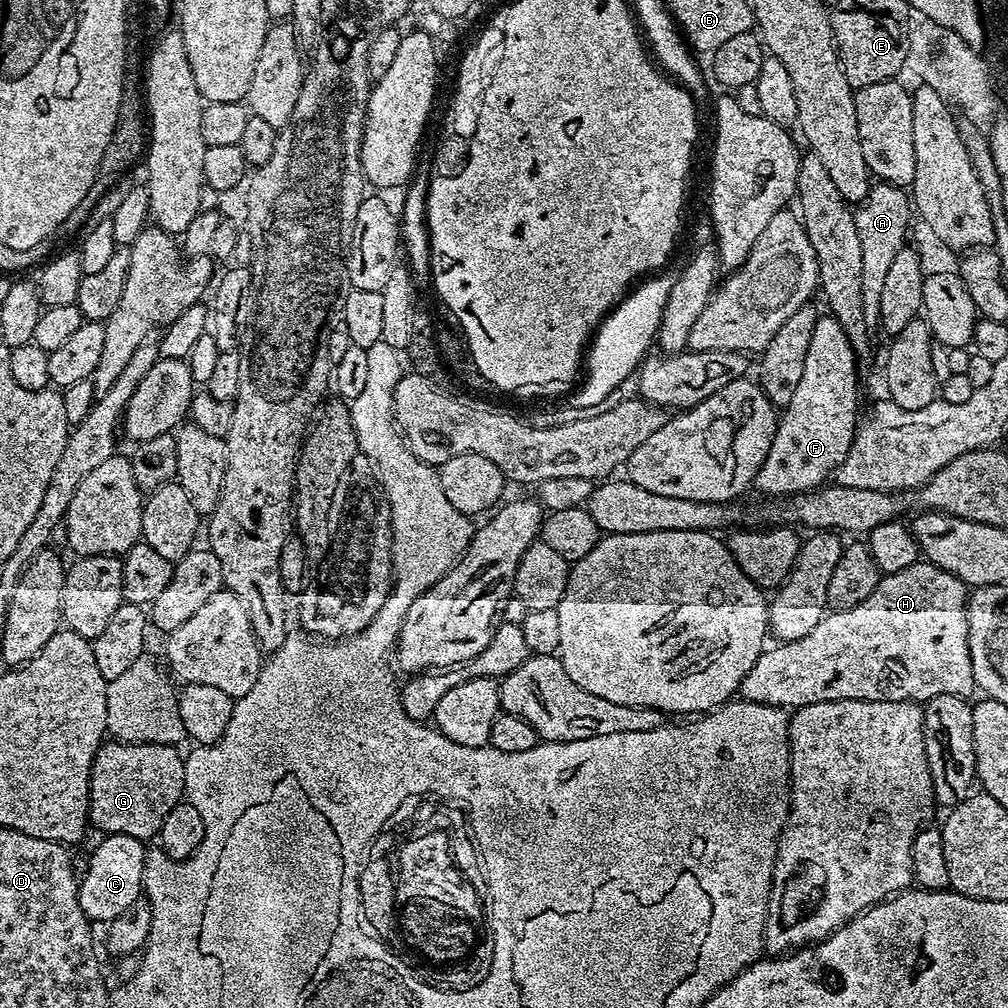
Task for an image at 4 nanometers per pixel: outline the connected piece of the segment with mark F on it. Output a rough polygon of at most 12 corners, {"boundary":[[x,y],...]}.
{"boundary":[[817,315],[760,468],[768,498],[811,492],[856,436],[846,330]]}

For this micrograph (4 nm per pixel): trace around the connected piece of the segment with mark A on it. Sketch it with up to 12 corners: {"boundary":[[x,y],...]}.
{"boundary":[[876,182],[854,212],[862,314],[880,328],[886,273],[906,248],[910,196]]}

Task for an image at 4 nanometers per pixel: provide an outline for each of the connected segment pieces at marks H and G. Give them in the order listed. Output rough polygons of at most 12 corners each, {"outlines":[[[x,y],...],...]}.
{"outlines":[[[881,575],[806,638],[765,647],[739,699],[971,697],[969,585]],[[101,744],[91,827],[151,841],[186,796],[170,744]]]}

